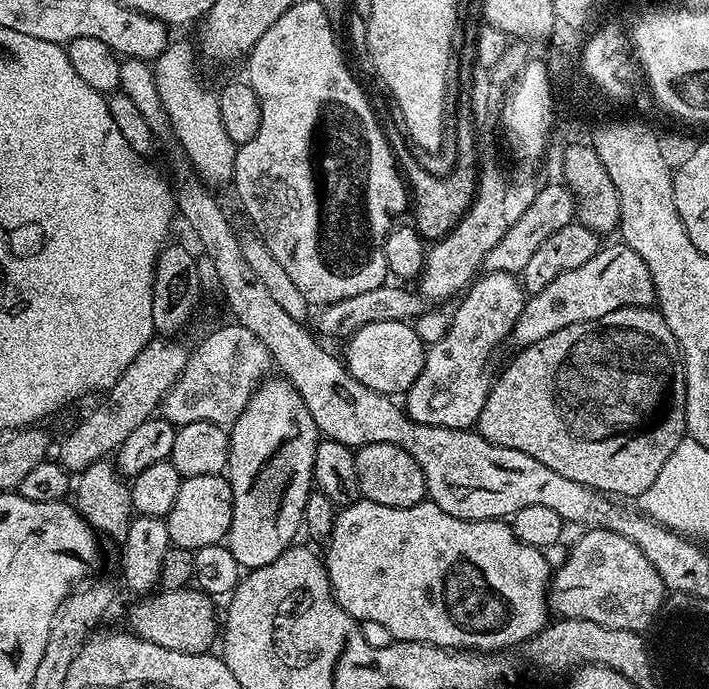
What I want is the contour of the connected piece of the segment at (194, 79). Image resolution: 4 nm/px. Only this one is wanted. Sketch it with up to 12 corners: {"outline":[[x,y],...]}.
{"outline":[[169,43],[155,61],[175,140],[208,186],[227,185],[238,146],[197,49]]}

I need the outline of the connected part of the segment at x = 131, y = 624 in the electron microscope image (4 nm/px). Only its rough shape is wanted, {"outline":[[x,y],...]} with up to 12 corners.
{"outline":[[196,586],[145,595],[129,610],[134,635],[208,652],[217,601]]}

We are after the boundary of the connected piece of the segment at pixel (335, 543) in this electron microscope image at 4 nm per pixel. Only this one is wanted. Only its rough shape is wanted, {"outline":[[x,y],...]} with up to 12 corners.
{"outline":[[339,509],[338,606],[393,640],[512,650],[550,567],[503,519]]}

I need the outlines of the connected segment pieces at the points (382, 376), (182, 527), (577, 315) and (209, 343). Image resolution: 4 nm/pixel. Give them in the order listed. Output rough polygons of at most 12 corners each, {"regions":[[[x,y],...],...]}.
{"regions":[[[406,320],[370,322],[342,359],[362,386],[406,393],[426,345]],[[227,475],[181,479],[167,514],[177,548],[207,550],[228,535]],[[623,242],[531,293],[516,346],[619,308],[651,308],[646,262]],[[227,322],[191,351],[158,412],[230,426],[273,371]]]}

